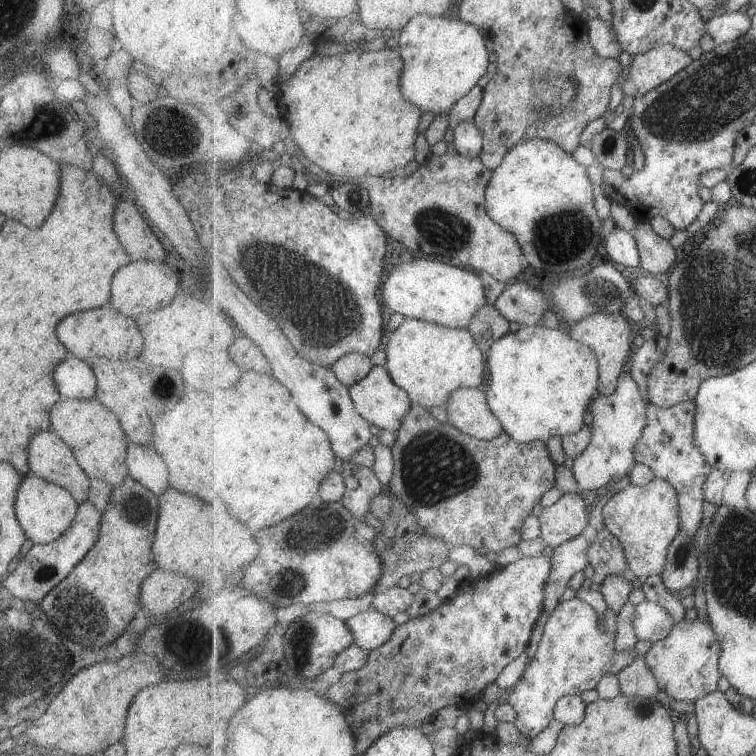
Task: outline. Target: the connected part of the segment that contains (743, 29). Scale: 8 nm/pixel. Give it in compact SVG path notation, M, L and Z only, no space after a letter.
M725 12L706 22L707 32L715 40L716 45L730 43L747 34L752 25L752 17L745 12Z

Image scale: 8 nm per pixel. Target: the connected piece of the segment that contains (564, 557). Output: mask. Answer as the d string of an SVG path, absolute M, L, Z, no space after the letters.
M580 534L558 547L554 547L552 574L545 582L545 606L543 611L552 613L559 603L561 594L567 590L569 581L575 574L585 570L590 564L588 548L592 540Z

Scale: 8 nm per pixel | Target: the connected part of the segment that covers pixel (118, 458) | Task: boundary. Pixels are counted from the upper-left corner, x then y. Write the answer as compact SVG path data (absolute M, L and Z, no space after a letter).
M96 398L61 399L51 407L49 414L51 430L69 447L81 470L90 479L118 485L129 476L124 463L128 438L115 413L105 408Z

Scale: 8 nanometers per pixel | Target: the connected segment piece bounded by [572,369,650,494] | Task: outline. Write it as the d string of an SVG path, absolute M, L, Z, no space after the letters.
M627 369L621 374L615 393L598 395L591 404L593 414L591 444L573 460L572 471L580 491L595 490L599 494L614 482L630 476L638 463L635 447L649 424L648 408L640 386Z

